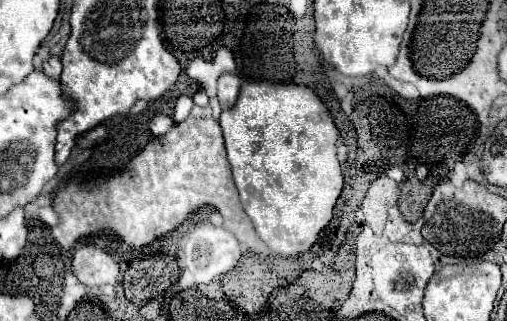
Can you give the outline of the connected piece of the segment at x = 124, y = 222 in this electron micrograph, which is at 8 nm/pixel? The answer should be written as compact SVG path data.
M194 107L186 121L172 125L166 135L152 139L116 175L98 181L70 183L60 189L52 201L60 219L58 225L52 227L52 237L60 247L70 249L82 237L105 232L118 235L122 243L130 247L144 247L174 231L192 211L204 205L214 207L224 217L224 227L252 253L270 255L242 211L226 161L222 129L212 117L212 109Z

